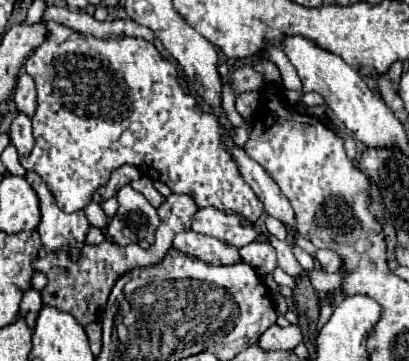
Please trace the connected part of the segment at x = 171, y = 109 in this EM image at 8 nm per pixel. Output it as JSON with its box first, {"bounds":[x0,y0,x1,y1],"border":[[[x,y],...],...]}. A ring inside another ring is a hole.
{"bounds":[21,22,263,224],"border":[[[47,22],[47,26],[51,32],[49,38],[25,62],[27,74],[31,74],[37,84],[37,110],[33,114],[35,148],[29,156],[21,158],[21,166],[43,178],[61,210],[77,212],[85,208],[93,192],[107,184],[115,168],[133,164],[143,176],[165,182],[173,194],[189,194],[199,208],[213,206],[221,212],[235,212],[243,224],[255,224],[259,220],[263,202],[257,200],[253,190],[243,182],[233,158],[225,152],[217,116],[201,110],[193,96],[181,92],[176,66],[161,58],[151,42],[128,37],[101,40],[71,32],[71,36],[59,44],[61,26],[53,22]]]}

